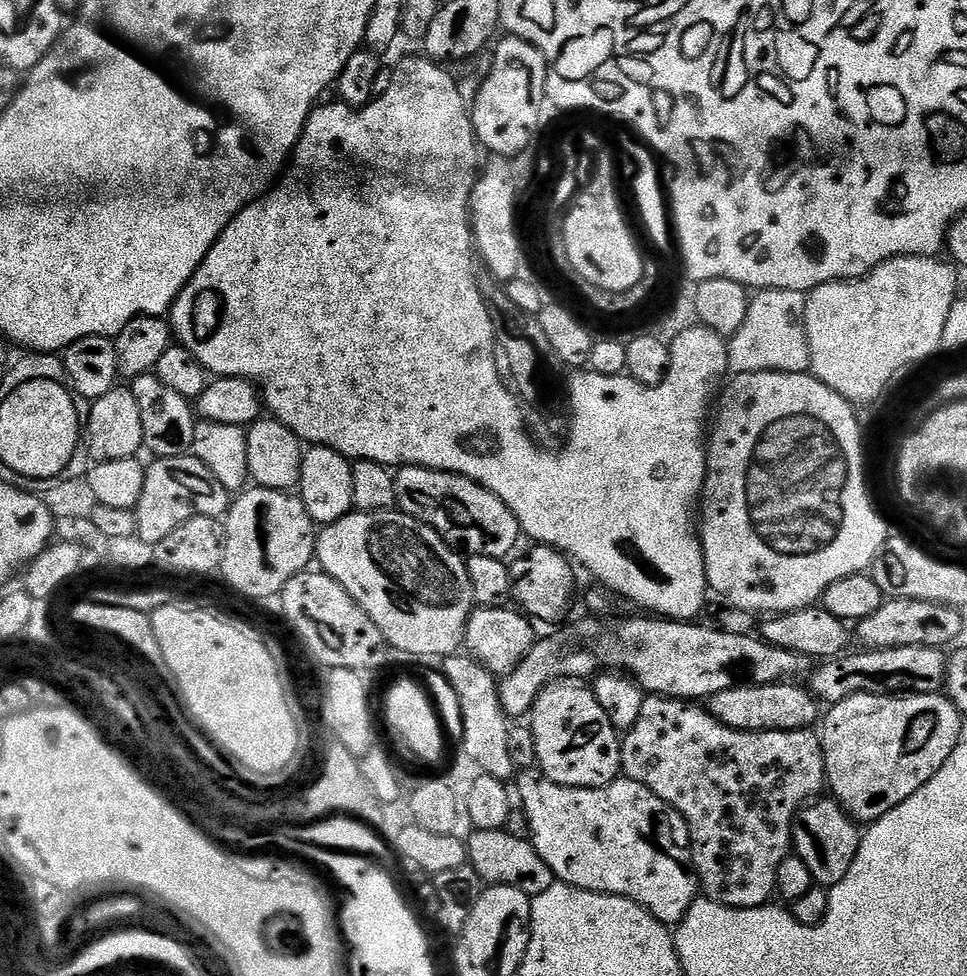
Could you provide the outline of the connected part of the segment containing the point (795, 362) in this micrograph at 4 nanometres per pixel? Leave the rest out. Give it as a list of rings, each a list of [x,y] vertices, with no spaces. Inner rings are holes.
[[[766,288],[757,291],[748,301],[746,322],[738,326],[738,330],[727,341],[728,366],[733,373],[741,372],[808,372],[810,362],[810,346],[806,338],[806,302],[807,295],[794,290],[778,290]]]

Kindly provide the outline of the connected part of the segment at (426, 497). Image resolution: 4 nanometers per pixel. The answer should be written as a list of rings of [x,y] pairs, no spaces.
[[[401,467],[395,473],[396,502],[399,511],[430,526],[453,550],[465,557],[485,556],[504,560],[522,540],[518,518],[489,490],[456,472],[439,472],[433,468]]]

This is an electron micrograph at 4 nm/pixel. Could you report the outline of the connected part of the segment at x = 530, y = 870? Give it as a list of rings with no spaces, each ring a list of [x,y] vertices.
[[[477,828],[471,834],[473,836],[467,837],[466,840],[468,863],[485,885],[510,886],[514,890],[522,890],[522,894],[531,898],[538,894],[546,894],[546,890],[550,890],[550,886],[557,883],[555,874],[550,870],[550,866],[546,866],[546,862],[542,862],[542,854],[538,854],[531,839],[514,838],[514,834],[510,834],[504,828]]]

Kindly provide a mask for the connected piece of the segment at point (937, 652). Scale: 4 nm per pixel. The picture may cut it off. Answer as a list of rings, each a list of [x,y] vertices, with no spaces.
[[[878,648],[860,650],[857,656],[841,655],[821,663],[812,676],[810,691],[817,700],[831,706],[859,692],[866,694],[940,694],[948,683],[948,656],[939,648]]]

